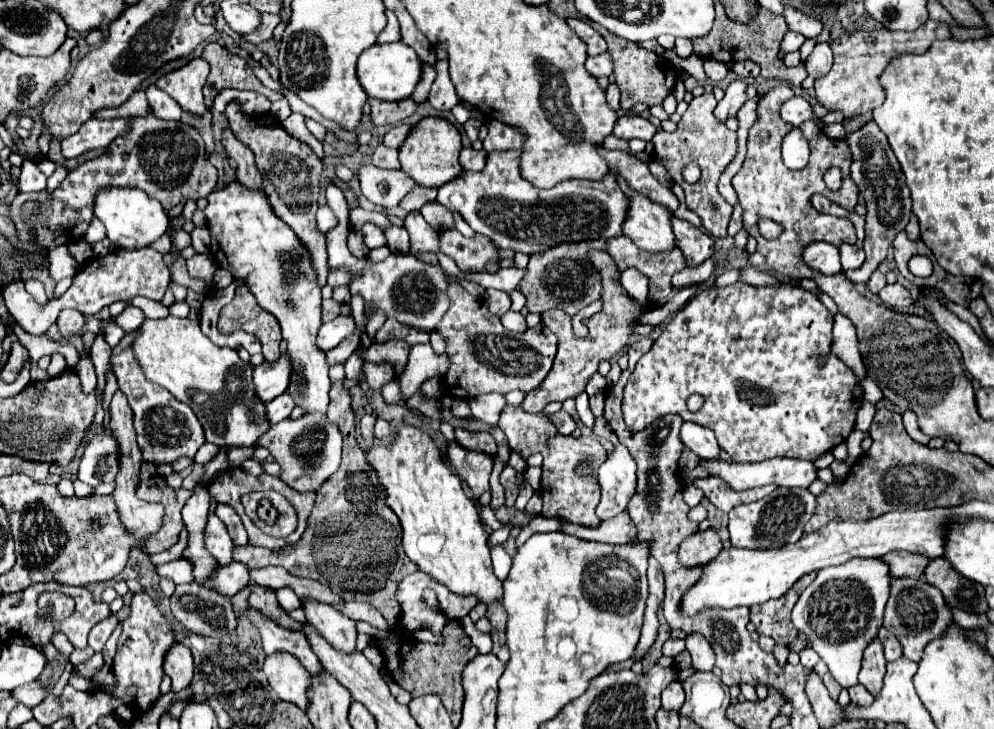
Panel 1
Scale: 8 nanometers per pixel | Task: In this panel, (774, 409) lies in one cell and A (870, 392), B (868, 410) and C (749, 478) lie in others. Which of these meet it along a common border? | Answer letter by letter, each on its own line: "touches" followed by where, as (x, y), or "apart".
A: touches (862, 391)
B: touches (856, 415)
C: touches (774, 457)

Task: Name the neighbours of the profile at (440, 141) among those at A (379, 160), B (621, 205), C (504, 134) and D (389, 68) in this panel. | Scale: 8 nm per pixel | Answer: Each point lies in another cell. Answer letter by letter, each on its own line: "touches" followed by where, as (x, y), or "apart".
A: touches (399, 159)
B: touches (452, 180)
C: apart
D: apart

